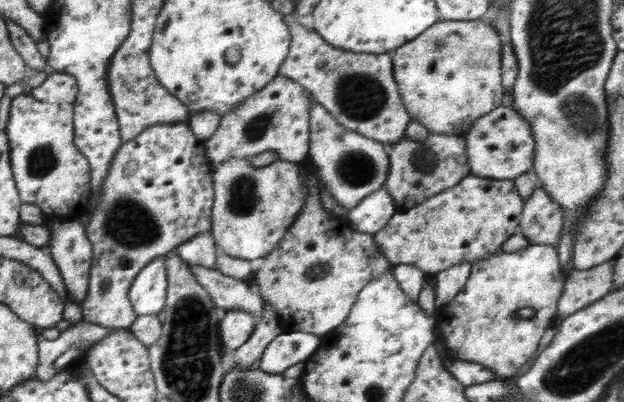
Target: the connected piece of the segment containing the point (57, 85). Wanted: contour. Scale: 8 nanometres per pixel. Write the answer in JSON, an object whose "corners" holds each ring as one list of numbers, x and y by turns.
{"corners":[[49,72,39,87,28,90,29,94,39,101,47,103,74,103,79,95,79,82,73,74,65,72]]}

